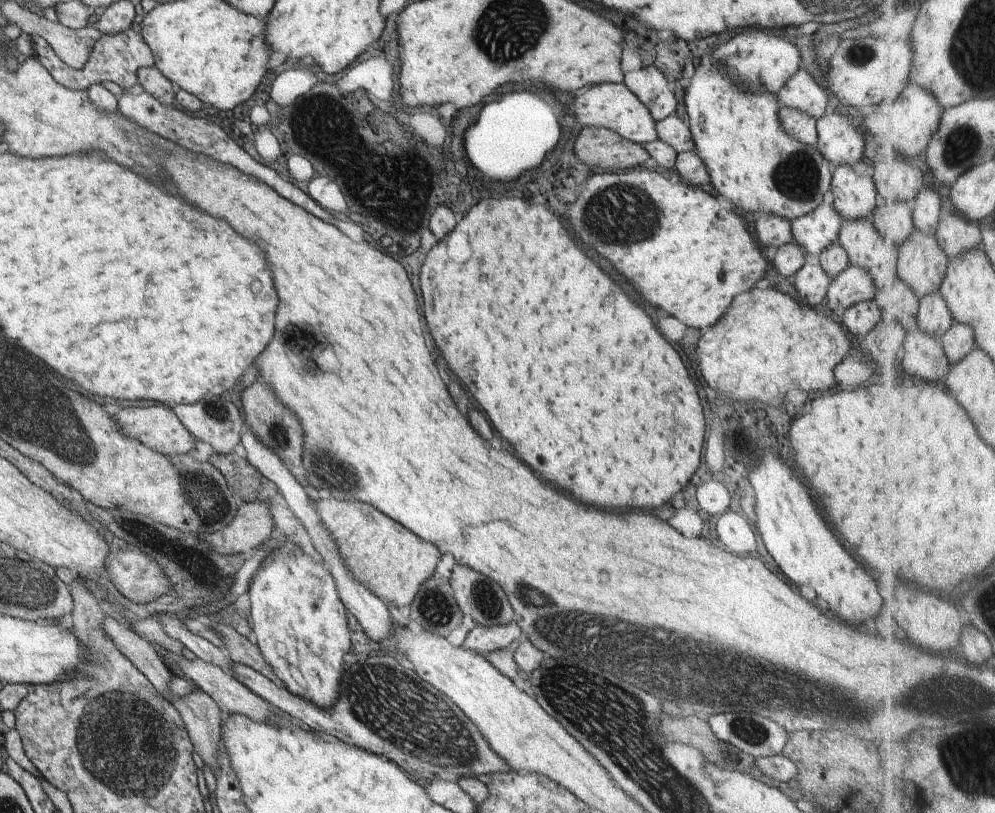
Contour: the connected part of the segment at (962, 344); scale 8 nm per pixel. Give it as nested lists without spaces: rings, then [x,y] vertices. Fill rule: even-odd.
[[[957,322],[946,334],[944,344],[952,366],[960,364],[979,348],[976,329],[969,324]]]

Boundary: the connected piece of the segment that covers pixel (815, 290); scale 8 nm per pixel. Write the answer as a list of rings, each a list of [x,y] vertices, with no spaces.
[[[817,261],[805,262],[802,268],[795,272],[793,281],[800,303],[822,308],[832,279]]]

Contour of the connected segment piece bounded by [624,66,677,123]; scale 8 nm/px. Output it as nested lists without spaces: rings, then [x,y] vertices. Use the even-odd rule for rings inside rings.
[[[656,66],[626,73],[624,83],[649,108],[656,123],[676,114],[676,98]]]

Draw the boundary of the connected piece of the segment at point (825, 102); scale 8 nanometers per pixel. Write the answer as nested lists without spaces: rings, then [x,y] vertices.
[[[800,68],[777,94],[777,101],[782,107],[798,109],[816,120],[822,118],[831,108],[828,94]]]

